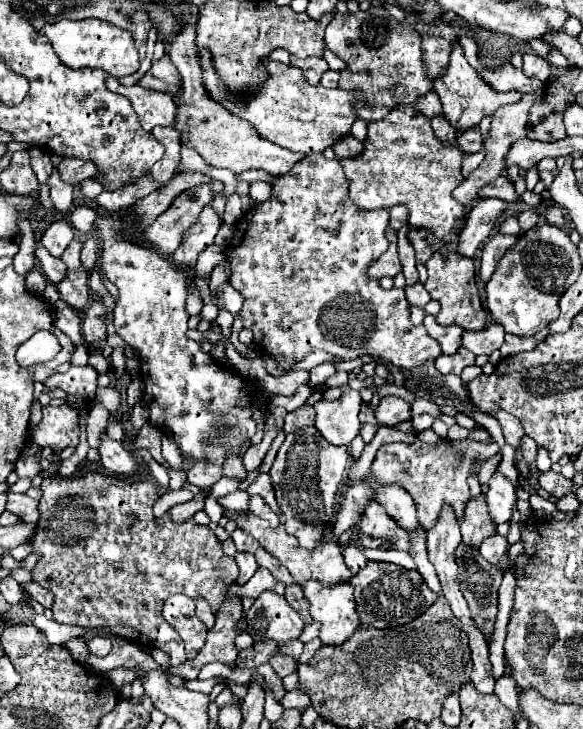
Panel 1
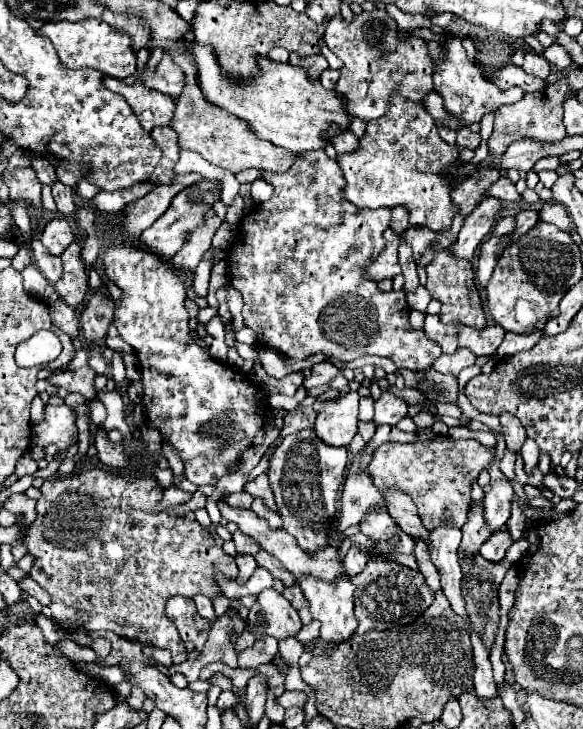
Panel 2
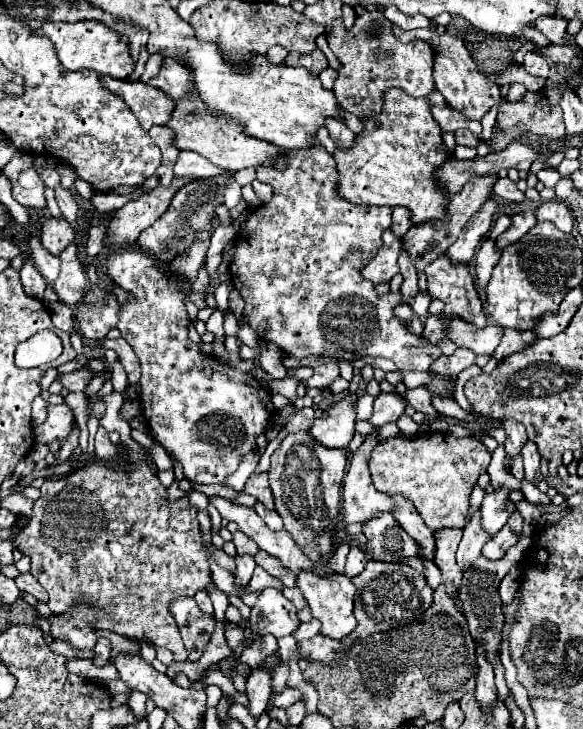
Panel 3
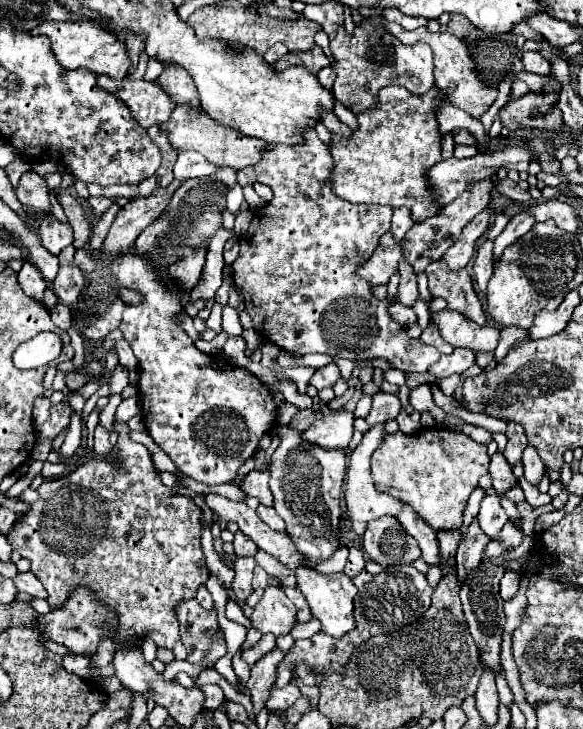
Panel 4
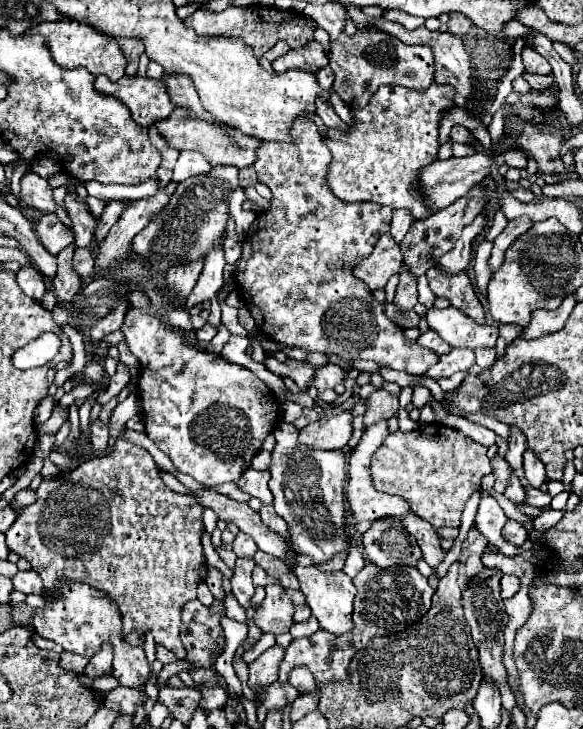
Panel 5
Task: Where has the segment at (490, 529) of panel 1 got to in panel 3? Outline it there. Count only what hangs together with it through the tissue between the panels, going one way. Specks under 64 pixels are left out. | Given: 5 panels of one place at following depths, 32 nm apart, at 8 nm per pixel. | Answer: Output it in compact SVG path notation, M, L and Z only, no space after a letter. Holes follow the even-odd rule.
M474 512L470 516L470 520L466 522L466 526L462 528L464 536L462 536L462 542L460 542L460 548L458 548L458 556L462 556L460 558L462 570L466 570L466 566L474 564L474 560L480 556L482 546L490 540L490 534L482 528L480 520L482 520L480 512Z

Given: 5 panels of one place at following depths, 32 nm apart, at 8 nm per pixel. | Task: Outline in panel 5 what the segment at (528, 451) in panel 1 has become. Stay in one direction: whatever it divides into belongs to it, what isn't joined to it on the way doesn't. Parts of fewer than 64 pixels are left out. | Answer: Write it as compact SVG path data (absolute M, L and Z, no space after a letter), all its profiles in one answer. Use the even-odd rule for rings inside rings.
M526 450L526 452L524 452L524 476L526 476L526 480L528 480L534 488L540 488L542 482L546 480L544 464L542 464L542 460L540 460L532 450Z

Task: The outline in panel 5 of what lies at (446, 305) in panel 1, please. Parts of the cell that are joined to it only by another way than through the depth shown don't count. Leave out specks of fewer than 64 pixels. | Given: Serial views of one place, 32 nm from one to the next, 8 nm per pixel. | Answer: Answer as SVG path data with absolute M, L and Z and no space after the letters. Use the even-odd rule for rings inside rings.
M438 264L428 268L426 272L430 290L436 296L444 296L450 300L450 306L458 308L466 316L470 316L476 324L484 324L484 310L482 304L474 292L474 286L466 272L460 274L446 274Z

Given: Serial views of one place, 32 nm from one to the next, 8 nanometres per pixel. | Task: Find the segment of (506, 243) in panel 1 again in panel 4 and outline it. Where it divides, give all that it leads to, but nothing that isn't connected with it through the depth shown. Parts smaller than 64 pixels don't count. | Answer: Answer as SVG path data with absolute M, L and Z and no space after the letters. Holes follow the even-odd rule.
M486 240L480 248L478 248L478 254L476 254L476 260L474 260L474 272L476 272L476 282L478 282L478 288L484 292L486 290L486 284L492 276L492 270L494 270L494 242L492 240Z

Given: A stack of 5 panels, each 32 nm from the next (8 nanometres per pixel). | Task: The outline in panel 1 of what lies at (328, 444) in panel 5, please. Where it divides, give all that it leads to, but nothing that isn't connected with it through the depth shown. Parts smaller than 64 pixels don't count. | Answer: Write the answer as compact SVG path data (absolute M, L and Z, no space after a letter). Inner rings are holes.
M344 390L342 396L334 402L320 400L314 404L316 410L316 428L332 444L350 444L360 432L360 406L362 398L358 390Z

